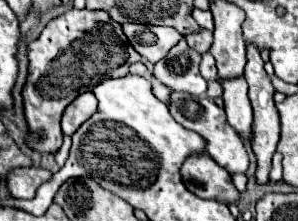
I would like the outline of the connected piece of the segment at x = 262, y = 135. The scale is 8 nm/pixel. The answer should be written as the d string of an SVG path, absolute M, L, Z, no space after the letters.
M246 41L246 57L248 57L248 63L246 63L246 69L244 69L244 77L248 81L248 97L252 101L252 109L254 109L254 123L252 123L252 151L258 159L258 167L256 167L256 183L268 183L268 171L270 171L270 161L272 161L272 155L276 151L276 145L278 145L278 139L280 139L280 123L278 123L278 111L276 111L276 105L274 105L274 87L270 83L270 77L268 73L264 71L264 61L260 57L260 51L254 43L248 43Z

